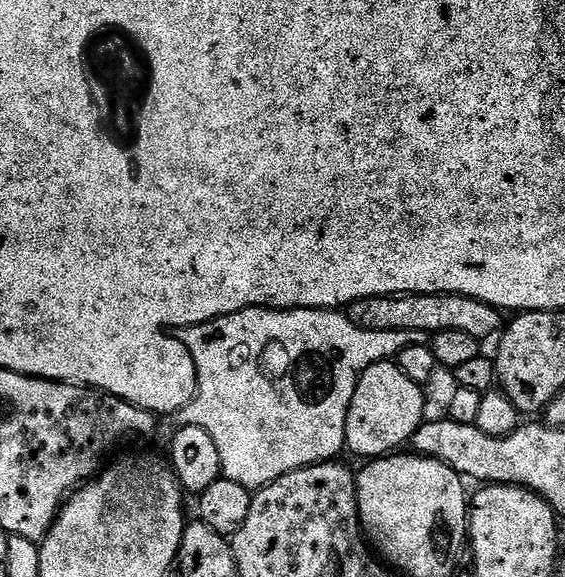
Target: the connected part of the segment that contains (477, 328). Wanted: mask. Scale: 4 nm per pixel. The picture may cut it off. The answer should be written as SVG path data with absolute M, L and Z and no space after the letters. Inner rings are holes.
M409 293L398 297L358 299L347 306L346 315L350 323L366 331L410 331L413 329L431 335L443 329L453 329L466 331L466 335L487 339L492 336L495 338L502 329L501 310L473 297L459 297L453 293Z

